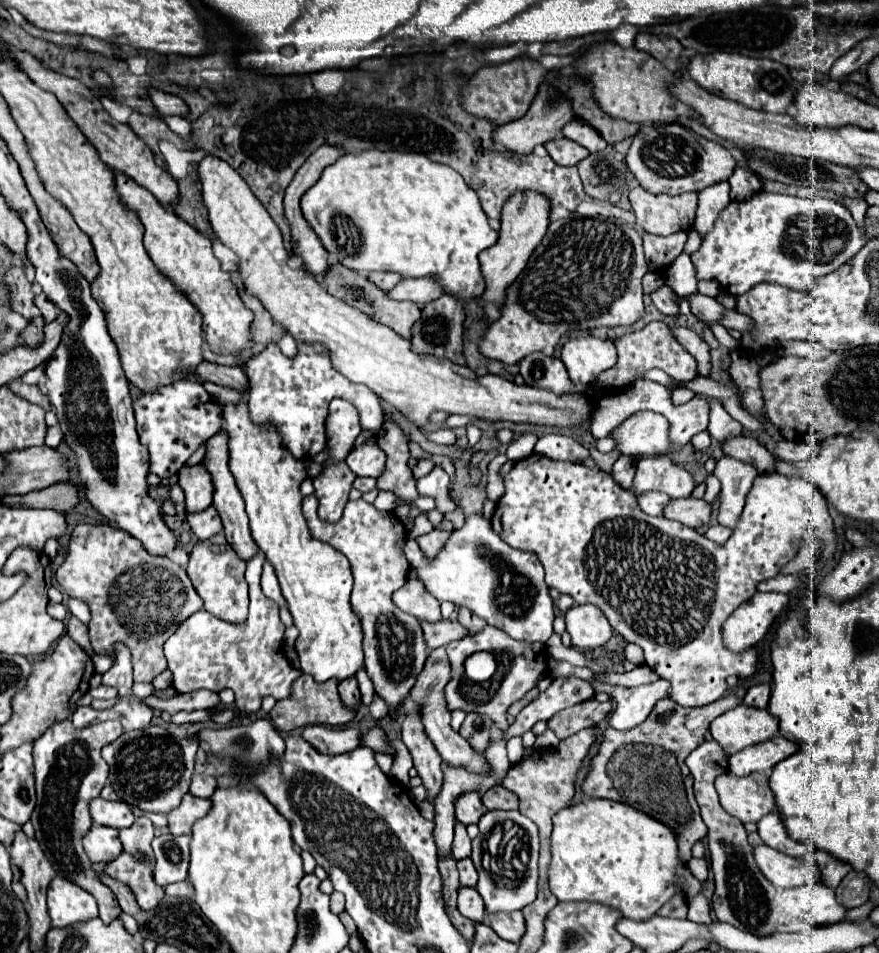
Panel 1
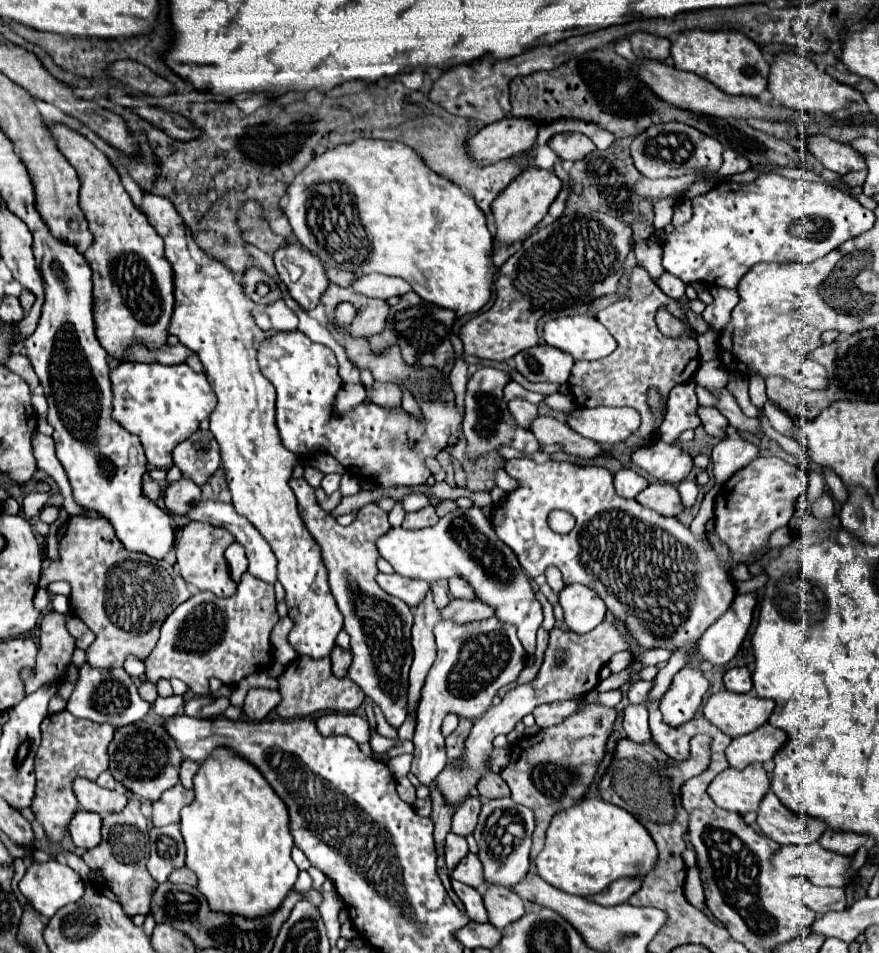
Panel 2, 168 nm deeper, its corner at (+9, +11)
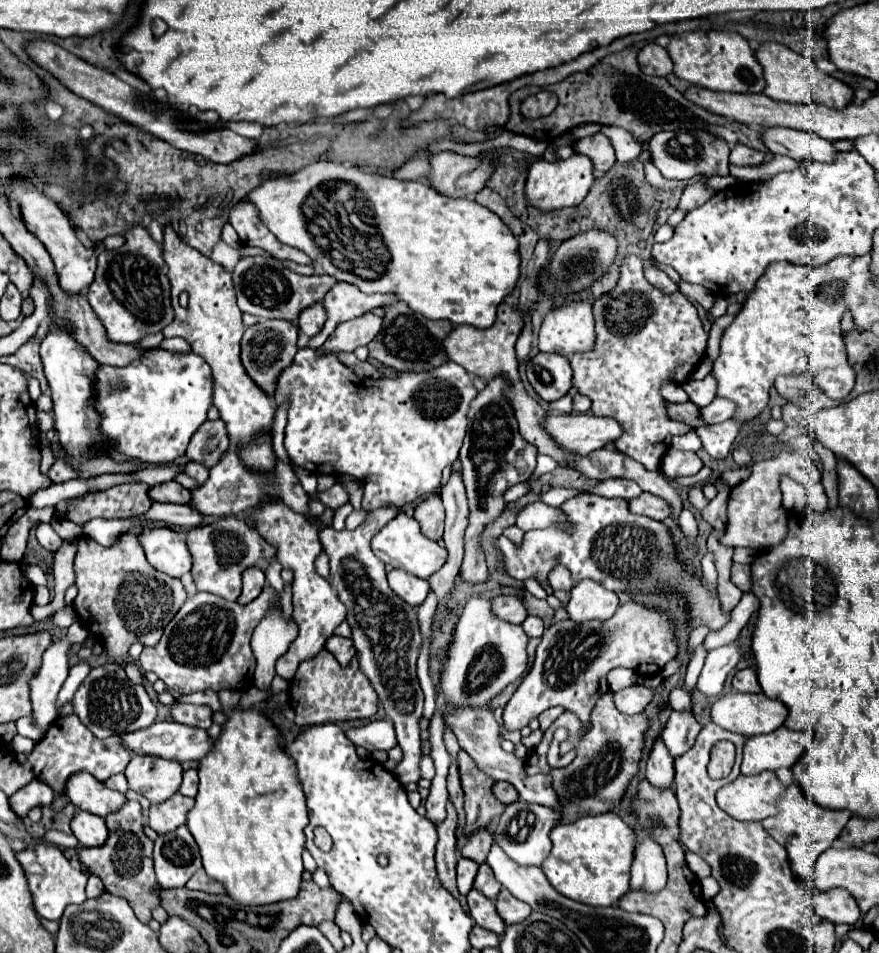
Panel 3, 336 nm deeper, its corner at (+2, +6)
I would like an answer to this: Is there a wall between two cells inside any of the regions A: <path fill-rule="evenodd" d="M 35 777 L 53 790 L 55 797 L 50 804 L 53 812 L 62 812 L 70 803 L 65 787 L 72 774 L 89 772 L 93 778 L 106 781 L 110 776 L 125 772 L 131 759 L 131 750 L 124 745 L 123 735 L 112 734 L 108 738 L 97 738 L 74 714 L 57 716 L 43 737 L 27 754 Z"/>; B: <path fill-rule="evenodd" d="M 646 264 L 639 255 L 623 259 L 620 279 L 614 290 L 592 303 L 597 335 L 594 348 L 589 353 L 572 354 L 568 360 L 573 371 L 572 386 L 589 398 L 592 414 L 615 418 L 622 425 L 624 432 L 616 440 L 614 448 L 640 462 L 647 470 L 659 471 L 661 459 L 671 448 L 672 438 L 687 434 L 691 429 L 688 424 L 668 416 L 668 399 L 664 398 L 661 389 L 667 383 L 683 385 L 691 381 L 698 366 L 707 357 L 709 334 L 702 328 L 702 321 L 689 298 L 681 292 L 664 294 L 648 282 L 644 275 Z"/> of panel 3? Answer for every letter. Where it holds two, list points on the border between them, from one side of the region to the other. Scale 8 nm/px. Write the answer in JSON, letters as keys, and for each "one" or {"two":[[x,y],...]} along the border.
{"A":"one","B":"one"}

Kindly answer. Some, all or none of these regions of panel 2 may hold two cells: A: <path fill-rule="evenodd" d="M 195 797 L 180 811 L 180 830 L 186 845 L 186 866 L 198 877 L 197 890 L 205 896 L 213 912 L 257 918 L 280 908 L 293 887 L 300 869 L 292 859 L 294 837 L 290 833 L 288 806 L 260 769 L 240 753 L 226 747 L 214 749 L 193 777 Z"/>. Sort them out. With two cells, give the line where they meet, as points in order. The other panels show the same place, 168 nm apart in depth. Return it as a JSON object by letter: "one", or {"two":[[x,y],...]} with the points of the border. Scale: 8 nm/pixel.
{"A":"one"}

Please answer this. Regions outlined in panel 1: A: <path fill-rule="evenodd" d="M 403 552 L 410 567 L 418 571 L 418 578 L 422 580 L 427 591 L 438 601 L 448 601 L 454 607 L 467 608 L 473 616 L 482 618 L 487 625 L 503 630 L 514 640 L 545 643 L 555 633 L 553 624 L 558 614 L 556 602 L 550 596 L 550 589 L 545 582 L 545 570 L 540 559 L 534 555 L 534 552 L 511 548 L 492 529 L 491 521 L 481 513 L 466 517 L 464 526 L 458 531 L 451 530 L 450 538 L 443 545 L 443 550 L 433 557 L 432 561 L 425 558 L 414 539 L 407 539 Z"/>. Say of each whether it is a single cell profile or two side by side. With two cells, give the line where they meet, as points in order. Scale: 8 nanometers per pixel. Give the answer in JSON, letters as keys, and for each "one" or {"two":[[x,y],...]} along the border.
{"A":"one"}

